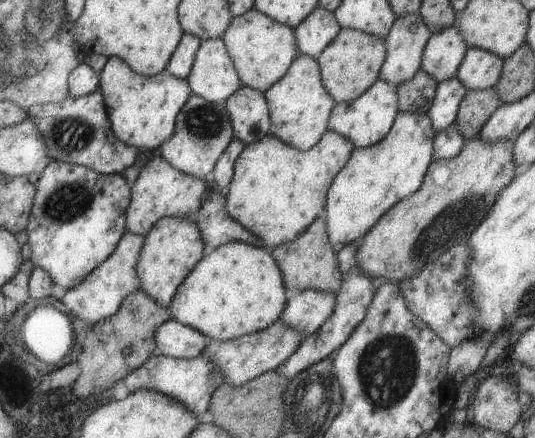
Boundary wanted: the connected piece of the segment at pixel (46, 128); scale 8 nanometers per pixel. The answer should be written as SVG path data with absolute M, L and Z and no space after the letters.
M81 61L68 75L68 95L62 102L35 104L26 110L27 118L41 132L52 161L77 164L100 174L121 174L131 167L139 151L113 135L106 105L98 89L98 72Z

